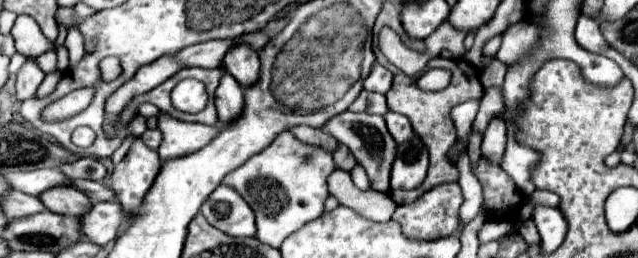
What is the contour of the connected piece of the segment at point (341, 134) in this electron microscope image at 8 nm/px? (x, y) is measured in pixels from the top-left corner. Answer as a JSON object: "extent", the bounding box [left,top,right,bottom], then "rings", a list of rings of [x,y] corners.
{"extent":[325,111,397,193],"rings":[[[345,111],[341,115],[335,115],[325,125],[325,131],[329,135],[333,135],[339,143],[345,143],[351,149],[357,163],[365,167],[365,171],[367,171],[367,175],[373,183],[373,189],[381,191],[381,193],[387,193],[389,173],[391,173],[391,167],[393,167],[393,161],[395,161],[395,155],[397,155],[397,141],[393,141],[391,133],[387,131],[385,119],[379,117],[379,115],[369,115],[369,113]]]}

